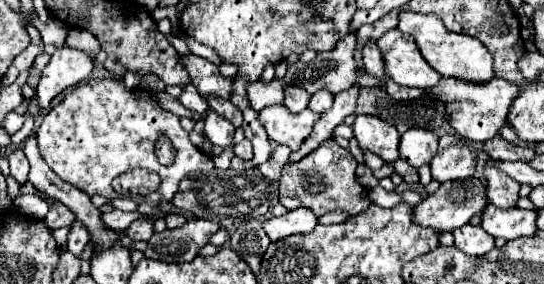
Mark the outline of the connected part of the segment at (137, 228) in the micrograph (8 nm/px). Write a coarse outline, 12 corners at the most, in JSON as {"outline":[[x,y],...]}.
{"outline":[[136,220],[126,230],[132,240],[148,240],[154,224]]}

